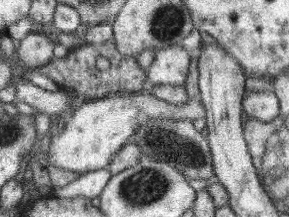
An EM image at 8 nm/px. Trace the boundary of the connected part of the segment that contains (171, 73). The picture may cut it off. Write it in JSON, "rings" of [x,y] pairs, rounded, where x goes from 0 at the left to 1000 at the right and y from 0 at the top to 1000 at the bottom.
{"rings":[[[626,207],[585,212],[543,230],[533,276],[505,332],[509,392],[564,396],[564,387],[633,392],[654,350],[661,235]]]}

